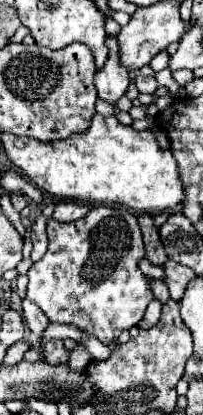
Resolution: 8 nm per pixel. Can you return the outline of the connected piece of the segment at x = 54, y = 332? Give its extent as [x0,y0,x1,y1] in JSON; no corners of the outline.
[41,323,82,343]

